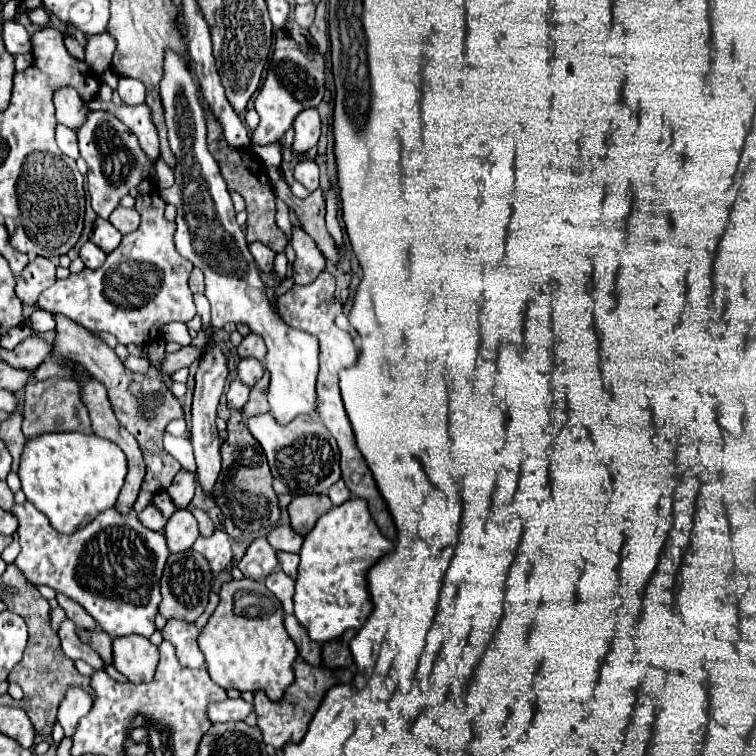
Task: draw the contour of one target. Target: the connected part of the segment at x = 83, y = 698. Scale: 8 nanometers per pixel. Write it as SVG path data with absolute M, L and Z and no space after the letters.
M68 688L58 708L58 722L64 728L64 736L72 736L78 720L92 710L92 698L84 688Z

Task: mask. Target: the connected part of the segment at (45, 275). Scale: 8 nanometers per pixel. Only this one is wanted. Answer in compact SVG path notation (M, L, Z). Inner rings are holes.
M36 258L26 266L26 272L16 282L16 294L24 304L34 304L42 290L56 282L56 262L50 258Z

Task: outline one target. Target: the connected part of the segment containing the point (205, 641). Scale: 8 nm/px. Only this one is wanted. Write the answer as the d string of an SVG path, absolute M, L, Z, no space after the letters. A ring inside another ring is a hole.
M250 578L224 582L220 604L202 628L198 646L206 658L210 678L224 690L264 690L270 700L280 700L284 690L294 682L292 662L298 652L284 630L282 604L268 592L268 588L264 588L262 582Z

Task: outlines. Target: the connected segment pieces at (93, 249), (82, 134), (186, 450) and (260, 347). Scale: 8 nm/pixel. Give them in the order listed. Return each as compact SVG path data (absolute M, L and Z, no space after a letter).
M86 242L86 244L80 248L80 258L82 258L82 262L86 264L86 268L98 268L98 266L106 260L106 252L104 252L102 248L98 248L96 244Z
M88 112L84 124L76 130L78 134L78 146L80 156L88 164L88 192L92 198L92 208L100 218L106 218L112 214L112 210L118 206L120 198L128 194L130 188L136 188L144 178L156 180L154 166L148 162L146 154L142 152L138 138L122 126L118 118L114 118L108 112Z
M168 432L164 434L164 448L170 452L186 472L196 472L196 462L194 462L194 452L190 440L180 440L176 436L170 436Z
M248 334L240 346L238 346L238 356L240 358L256 358L256 360L264 360L266 356L266 346L264 346L264 340L260 336L254 336L254 334Z

